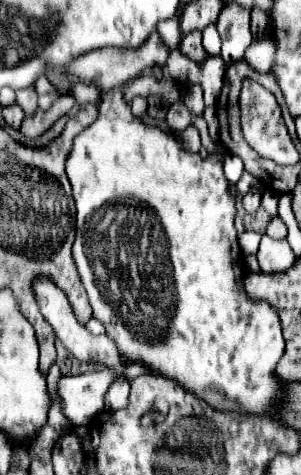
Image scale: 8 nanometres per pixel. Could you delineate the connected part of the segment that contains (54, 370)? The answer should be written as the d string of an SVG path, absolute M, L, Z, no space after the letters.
M53 364L46 376L48 390L52 399L56 399L56 387L61 376L60 368L56 364Z

